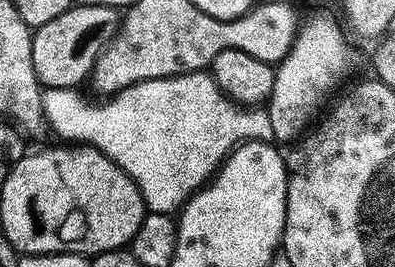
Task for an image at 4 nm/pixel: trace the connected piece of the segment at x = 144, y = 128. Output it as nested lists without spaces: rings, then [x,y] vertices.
[[[209,72],[182,74],[179,77],[131,84],[122,93],[115,92],[111,101],[93,105],[82,101],[81,92],[73,89],[52,89],[45,94],[44,105],[51,125],[66,143],[81,143],[106,154],[118,141],[124,155],[138,152],[146,162],[132,176],[142,189],[142,198],[150,213],[177,214],[187,201],[218,173],[239,147],[250,141],[274,141],[272,119],[262,107],[243,107],[227,97]]]

